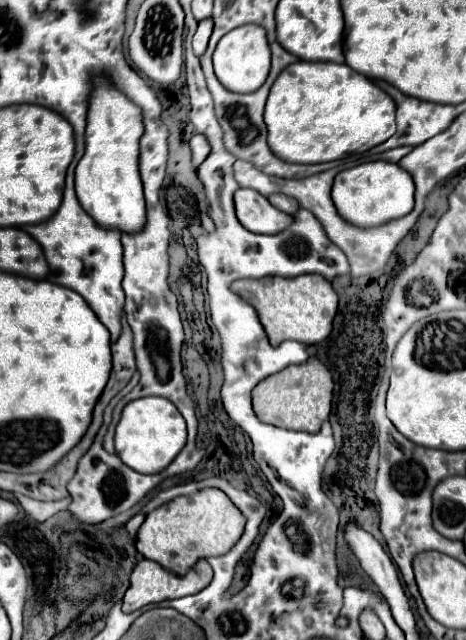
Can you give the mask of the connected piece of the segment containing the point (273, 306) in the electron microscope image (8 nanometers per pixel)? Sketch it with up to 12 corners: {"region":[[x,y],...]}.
{"region":[[321,275],[239,279],[273,347],[333,331],[339,297]]}

